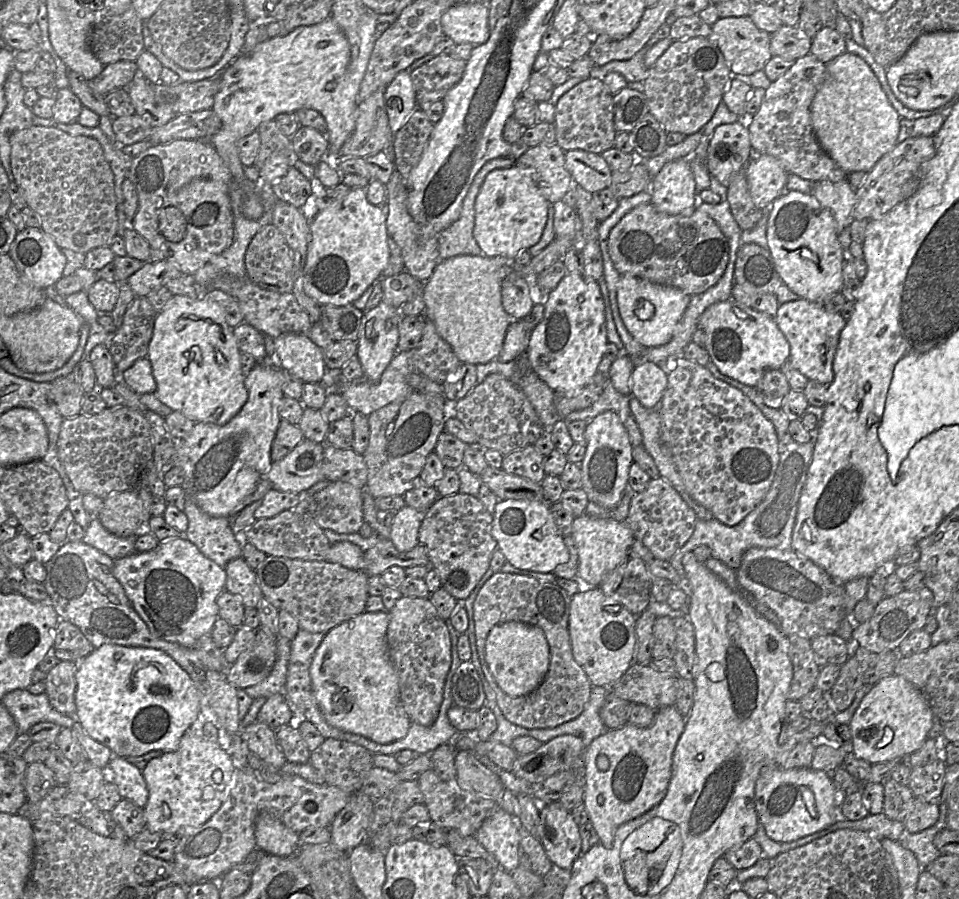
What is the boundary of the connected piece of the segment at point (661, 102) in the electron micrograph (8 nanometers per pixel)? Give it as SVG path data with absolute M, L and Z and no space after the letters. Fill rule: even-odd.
M708 38L675 40L649 68L649 75L644 80L649 113L667 133L694 134L714 115L731 77L722 53Z

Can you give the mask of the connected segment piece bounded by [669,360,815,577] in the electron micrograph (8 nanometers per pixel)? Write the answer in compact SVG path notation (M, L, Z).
M709 360L705 366L715 378L739 389L758 407L762 414L772 422L778 438L779 464L766 496L737 525L727 526L715 518L711 520L697 518L693 534L682 548L669 560L681 577L686 577L682 564L683 556L687 552L692 552L700 545L708 546L711 550L711 557L722 561L734 570L740 566L743 554L751 548L793 549L792 532L796 520L798 503L807 478L815 445L815 443L811 441L807 443L796 442L789 432L790 420L786 414L781 408L775 409L767 406L755 387L747 386L722 374L711 360Z

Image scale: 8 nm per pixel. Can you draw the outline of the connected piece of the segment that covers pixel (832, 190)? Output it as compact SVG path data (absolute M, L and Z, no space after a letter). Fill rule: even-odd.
M848 179L838 182L816 181L810 194L832 212L838 233L851 224L857 197Z

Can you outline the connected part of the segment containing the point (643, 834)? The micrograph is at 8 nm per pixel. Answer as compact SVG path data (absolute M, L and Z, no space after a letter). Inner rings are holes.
M653 818L641 825L624 840L620 850L621 862L630 860L638 850L654 851L675 828L675 823L663 818Z

